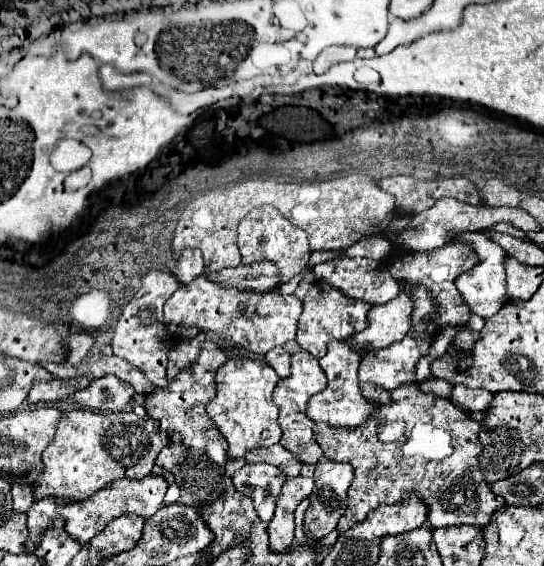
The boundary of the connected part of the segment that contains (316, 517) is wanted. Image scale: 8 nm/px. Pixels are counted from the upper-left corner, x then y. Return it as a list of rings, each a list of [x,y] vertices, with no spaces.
[[[322,457],[316,463],[316,471],[314,471],[314,491],[310,495],[310,507],[304,513],[304,533],[310,541],[320,541],[324,535],[328,535],[330,531],[336,529],[338,519],[344,515],[346,511],[346,491],[352,483],[352,467],[348,463],[338,463],[332,461],[328,457]]]

